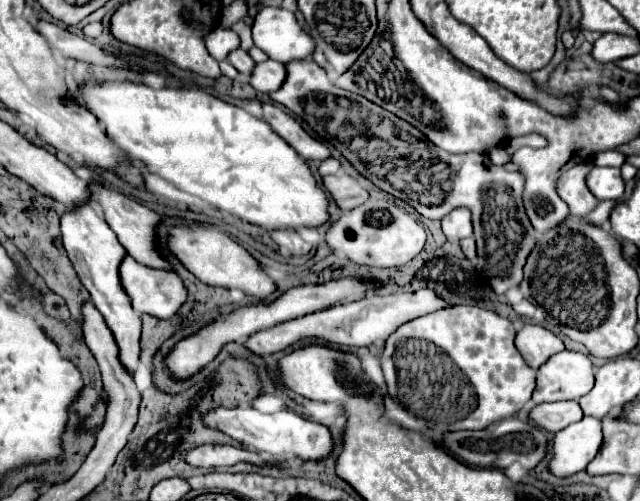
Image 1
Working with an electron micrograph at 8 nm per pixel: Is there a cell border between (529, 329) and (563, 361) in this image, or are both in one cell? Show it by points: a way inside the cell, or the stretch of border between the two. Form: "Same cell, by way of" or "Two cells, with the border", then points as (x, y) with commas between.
Two cells, with the border (537, 371), (546, 362), (548, 362), (548, 360), (552, 356), (554, 356), (554, 354), (557, 354), (558, 352), (563, 352), (565, 349)

